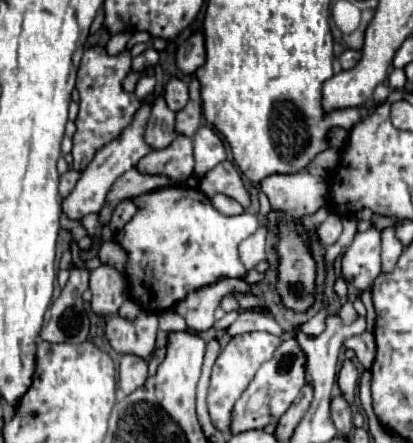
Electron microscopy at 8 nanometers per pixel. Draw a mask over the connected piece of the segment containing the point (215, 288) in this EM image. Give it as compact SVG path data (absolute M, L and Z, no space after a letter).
M221 278L215 284L203 286L197 292L185 296L181 302L175 304L175 312L187 320L191 330L203 332L215 324L213 312L219 306L221 298L227 294L247 294L251 284L245 278Z

